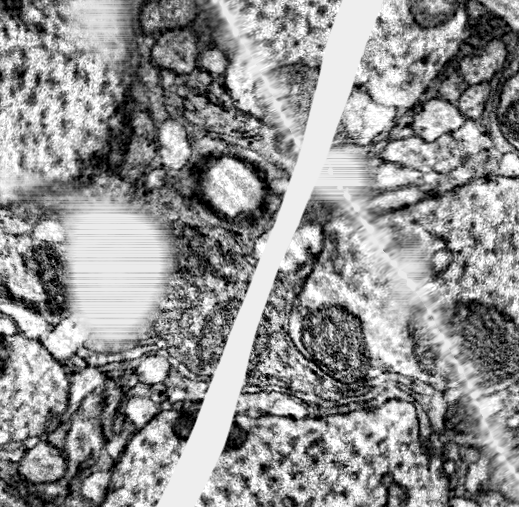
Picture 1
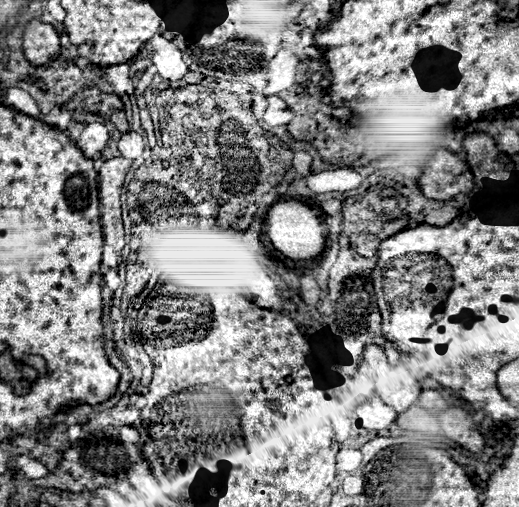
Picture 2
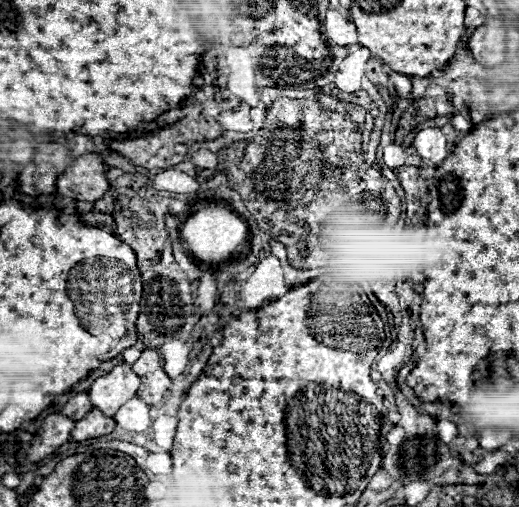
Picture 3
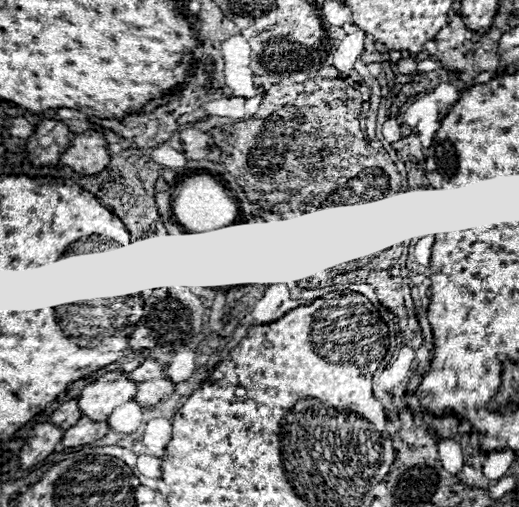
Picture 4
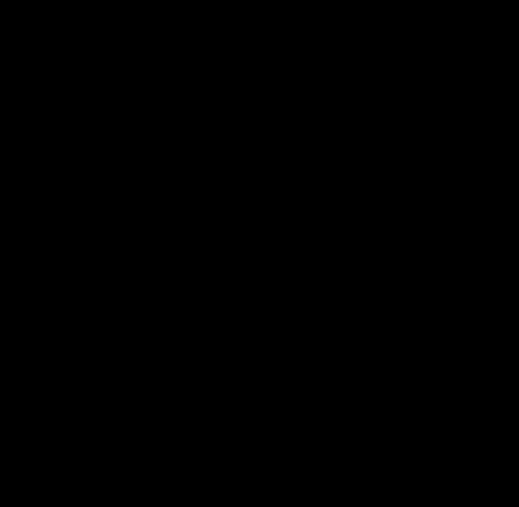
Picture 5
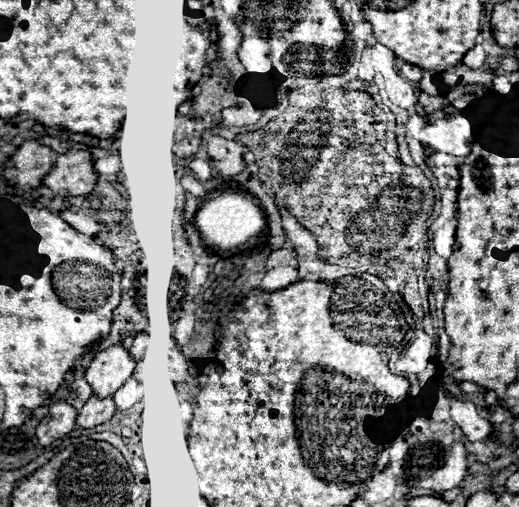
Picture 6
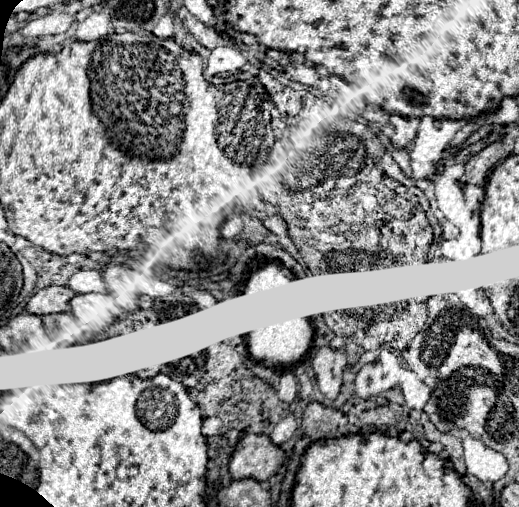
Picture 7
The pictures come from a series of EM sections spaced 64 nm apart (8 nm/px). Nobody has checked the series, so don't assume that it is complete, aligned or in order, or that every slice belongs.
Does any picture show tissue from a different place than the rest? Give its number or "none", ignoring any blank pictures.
none

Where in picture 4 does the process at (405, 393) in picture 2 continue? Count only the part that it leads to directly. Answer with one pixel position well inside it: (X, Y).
(100, 398)

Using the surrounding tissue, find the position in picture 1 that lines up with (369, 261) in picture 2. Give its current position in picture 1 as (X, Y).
(257, 123)

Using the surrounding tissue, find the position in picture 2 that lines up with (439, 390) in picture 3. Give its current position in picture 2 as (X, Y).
(80, 386)

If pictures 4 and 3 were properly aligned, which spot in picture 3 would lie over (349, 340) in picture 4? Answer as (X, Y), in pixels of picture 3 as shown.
(347, 326)

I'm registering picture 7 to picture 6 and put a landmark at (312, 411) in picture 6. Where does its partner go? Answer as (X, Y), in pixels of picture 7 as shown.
(138, 129)

